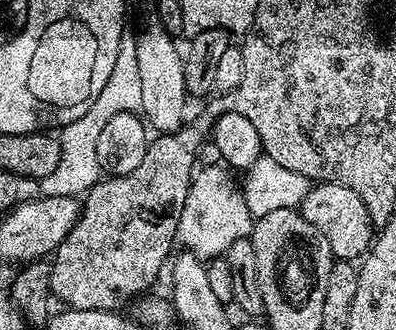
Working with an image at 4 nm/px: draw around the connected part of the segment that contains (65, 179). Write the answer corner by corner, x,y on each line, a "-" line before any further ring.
111,81
105,83
93,105
87,113
76,121
63,127
59,133
60,157
56,168
50,175
51,191
42,191
42,196
73,196
86,194
94,184
100,181
103,172
97,160
97,142
104,126
113,116
123,111
138,112
140,106
135,103
135,81

